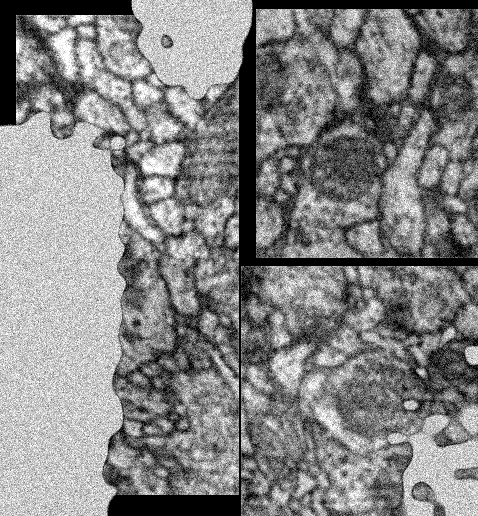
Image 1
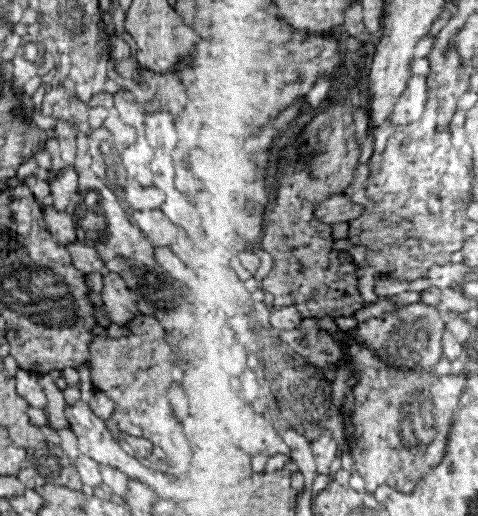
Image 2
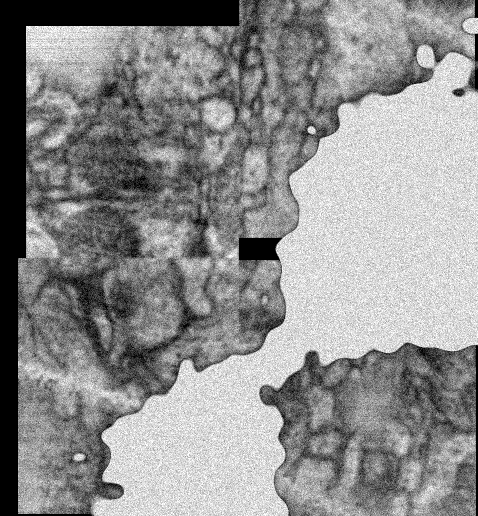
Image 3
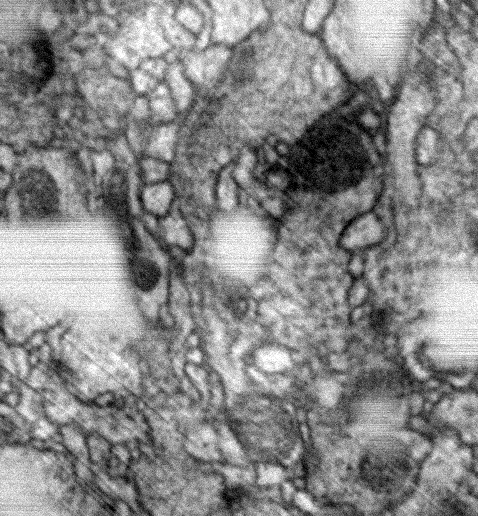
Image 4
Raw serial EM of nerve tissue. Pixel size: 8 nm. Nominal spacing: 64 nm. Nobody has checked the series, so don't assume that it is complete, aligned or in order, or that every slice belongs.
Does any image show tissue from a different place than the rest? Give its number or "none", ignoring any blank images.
none

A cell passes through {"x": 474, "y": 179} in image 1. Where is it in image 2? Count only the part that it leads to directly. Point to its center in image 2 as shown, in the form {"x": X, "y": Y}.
{"x": 477, "y": 39}

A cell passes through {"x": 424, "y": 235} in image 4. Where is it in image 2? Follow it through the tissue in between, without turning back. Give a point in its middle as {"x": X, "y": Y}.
{"x": 419, "y": 223}

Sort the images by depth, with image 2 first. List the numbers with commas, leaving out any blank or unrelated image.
2, 3, 4, 1

